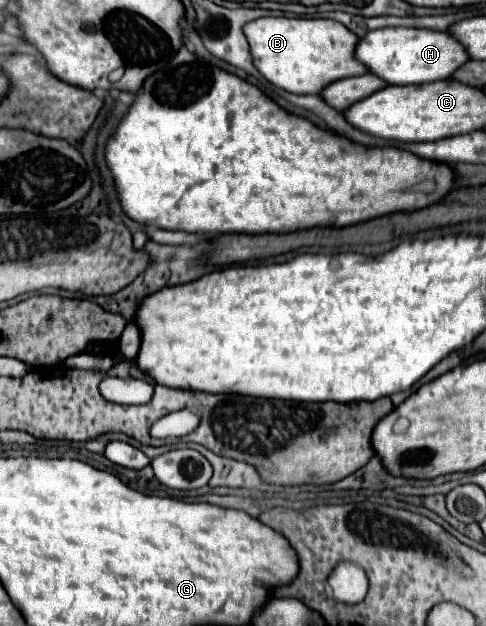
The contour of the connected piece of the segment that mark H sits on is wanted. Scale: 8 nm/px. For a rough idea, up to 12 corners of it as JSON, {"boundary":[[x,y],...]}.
{"boundary":[[370,30],[356,58],[388,84],[446,80],[466,64],[446,32]]}

